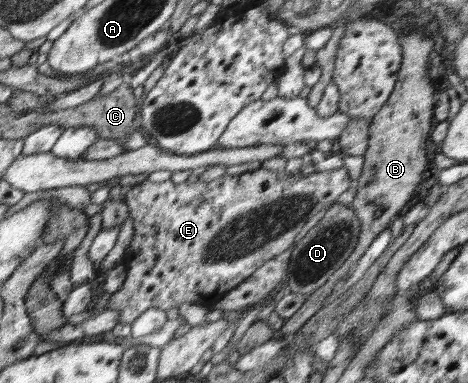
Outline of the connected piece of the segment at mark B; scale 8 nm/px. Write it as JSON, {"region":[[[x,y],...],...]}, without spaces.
{"region":[[[409,31],[403,43],[403,68],[399,72],[399,82],[392,90],[390,100],[370,120],[368,146],[364,154],[358,186],[354,190],[356,196],[350,206],[356,217],[360,219],[361,232],[355,250],[344,264],[318,289],[311,293],[303,302],[302,307],[286,319],[281,330],[274,337],[284,337],[296,333],[304,323],[316,314],[324,302],[324,298],[336,288],[336,285],[347,277],[350,268],[354,268],[370,249],[372,242],[383,230],[386,230],[394,216],[398,216],[404,206],[412,200],[426,172],[426,138],[432,130],[432,110],[434,110],[434,90],[426,74],[426,58],[432,52],[432,40]]]}

